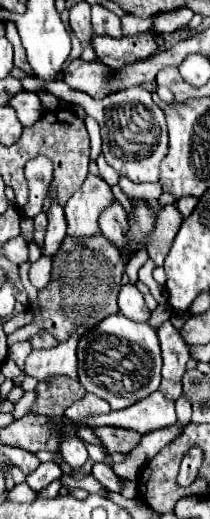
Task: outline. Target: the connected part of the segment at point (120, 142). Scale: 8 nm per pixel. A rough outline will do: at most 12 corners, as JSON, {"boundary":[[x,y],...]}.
{"boundary":[[22,79],[76,101],[100,123],[104,159],[134,183],[158,181],[164,111],[144,87],[104,99],[64,81]]}

